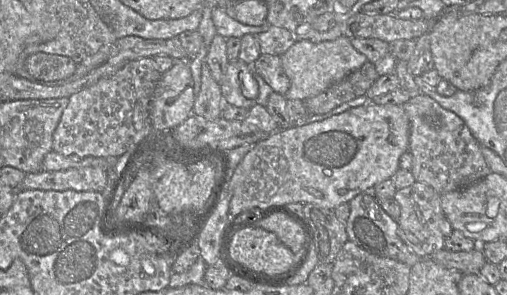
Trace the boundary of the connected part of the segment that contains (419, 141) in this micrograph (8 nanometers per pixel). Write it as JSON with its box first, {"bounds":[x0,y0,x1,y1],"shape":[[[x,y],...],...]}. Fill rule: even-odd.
{"bounds":[402,94,491,195],"shape":[[[414,94],[402,105],[410,122],[409,151],[415,182],[431,186],[439,195],[464,189],[491,173],[481,145],[465,122],[424,94]]]}

